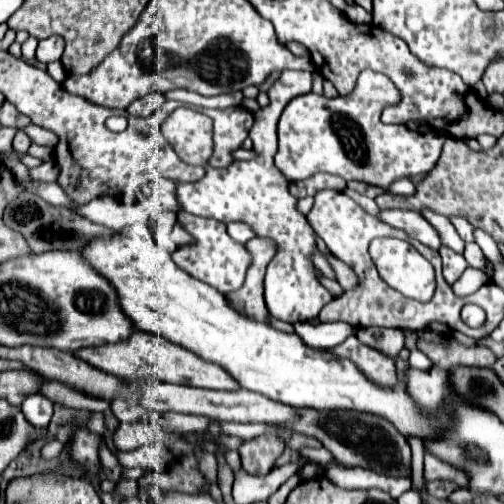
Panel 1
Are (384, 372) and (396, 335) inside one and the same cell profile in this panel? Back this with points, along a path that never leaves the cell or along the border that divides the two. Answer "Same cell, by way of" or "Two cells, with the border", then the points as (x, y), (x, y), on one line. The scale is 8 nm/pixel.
Two cells, with the border (356, 335), (357, 338), (365, 346), (370, 346), (372, 349), (378, 350), (378, 353), (384, 354), (384, 357), (396, 359)

